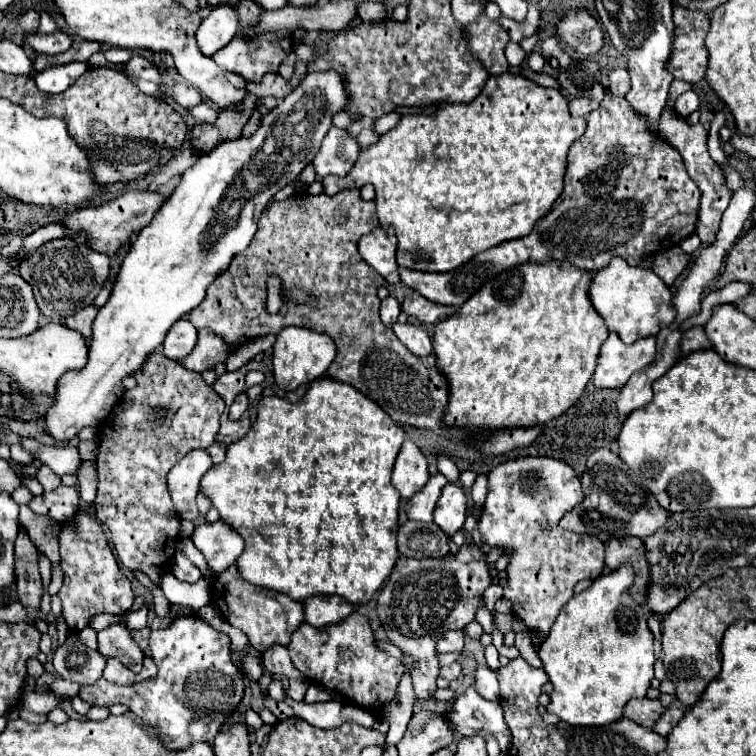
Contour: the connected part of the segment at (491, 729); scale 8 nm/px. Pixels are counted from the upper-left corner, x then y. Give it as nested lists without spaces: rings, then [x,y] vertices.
[[[471,684],[463,694],[459,694],[451,706],[445,710],[451,718],[451,726],[461,736],[495,736],[503,752],[509,750],[511,734],[503,720],[503,710],[499,702],[487,702],[479,698],[475,684]]]

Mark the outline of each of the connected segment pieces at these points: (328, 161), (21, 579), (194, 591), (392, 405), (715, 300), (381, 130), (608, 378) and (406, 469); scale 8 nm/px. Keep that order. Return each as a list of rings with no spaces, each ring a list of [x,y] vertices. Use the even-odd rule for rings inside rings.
[[[333,126],[321,144],[321,150],[313,158],[313,168],[321,178],[327,174],[345,176],[357,162],[357,156],[359,144],[355,142],[355,138],[351,138],[347,130]]]
[[[23,526],[15,540],[15,574],[17,574],[17,598],[25,606],[27,614],[31,618],[35,618],[35,610],[39,608],[41,594],[43,594],[43,584],[41,584],[41,576],[39,576],[39,568],[37,568],[37,548],[31,542],[31,538],[27,536],[27,530]]]
[[[159,568],[159,586],[169,602],[191,606],[193,612],[211,602],[211,584],[205,578],[201,578],[197,584],[189,584],[177,580],[169,568]]]
[[[357,188],[343,190],[335,196],[295,194],[283,202],[273,202],[269,208],[265,208],[257,226],[259,230],[251,240],[251,246],[243,254],[237,254],[231,266],[207,288],[207,296],[195,310],[191,310],[191,314],[187,314],[187,320],[197,330],[209,328],[217,336],[221,336],[223,342],[227,342],[227,346],[239,348],[245,342],[251,342],[259,336],[277,334],[281,328],[285,328],[287,326],[285,314],[291,308],[293,326],[325,332],[333,338],[337,346],[337,358],[327,370],[331,378],[355,386],[367,398],[377,402],[401,426],[427,428],[437,434],[443,434],[445,438],[465,440],[469,436],[467,432],[445,428],[441,424],[441,416],[447,410],[447,382],[443,374],[439,374],[439,370],[435,368],[435,354],[429,354],[427,358],[415,358],[415,354],[411,354],[399,342],[399,338],[395,338],[393,330],[383,326],[379,318],[377,290],[379,286],[385,284],[385,280],[381,274],[375,274],[375,270],[371,270],[367,262],[363,262],[357,250],[359,238],[379,226],[375,202],[365,202]],[[273,274],[281,278],[279,294],[283,298],[283,308],[279,314],[271,316],[265,304],[267,304],[267,280]]]
[[[731,282],[731,284],[725,284],[723,288],[719,290],[713,290],[709,292],[703,302],[701,302],[701,314],[689,318],[685,324],[683,324],[683,330],[691,328],[691,326],[703,326],[707,320],[709,320],[709,314],[711,314],[711,308],[713,306],[719,306],[719,304],[735,304],[739,302],[741,298],[745,298],[745,294],[751,290],[751,284],[747,282]]]
[[[389,112],[389,114],[385,114],[385,116],[381,116],[379,118],[379,122],[375,124],[375,134],[385,134],[385,132],[389,132],[397,122],[399,122],[399,114],[395,114],[395,112]]]
[[[615,332],[601,346],[599,366],[593,374],[593,384],[597,388],[621,388],[629,376],[655,360],[657,342],[655,338],[645,338],[631,346],[623,344]]]
[[[405,440],[393,468],[391,484],[399,490],[401,498],[411,498],[427,484],[427,478],[429,474],[425,456],[411,440]]]

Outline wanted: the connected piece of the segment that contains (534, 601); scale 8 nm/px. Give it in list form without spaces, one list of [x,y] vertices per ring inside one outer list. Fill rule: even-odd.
[[[541,456],[503,462],[487,478],[487,502],[479,518],[479,532],[489,548],[499,548],[509,558],[503,598],[513,604],[513,614],[525,622],[529,632],[549,634],[561,606],[571,600],[573,586],[579,580],[597,578],[605,566],[605,544],[599,538],[559,528],[561,518],[583,502],[581,482],[569,464]]]

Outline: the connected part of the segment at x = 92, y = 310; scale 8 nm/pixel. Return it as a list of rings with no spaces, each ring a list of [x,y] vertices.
[[[91,304],[91,306],[75,312],[73,316],[69,316],[69,318],[65,320],[65,324],[67,324],[69,328],[81,332],[87,340],[91,340],[91,332],[93,332],[91,326],[93,326],[93,320],[95,320],[95,316],[97,316],[97,310],[99,310],[99,308],[97,308],[95,304]]]

